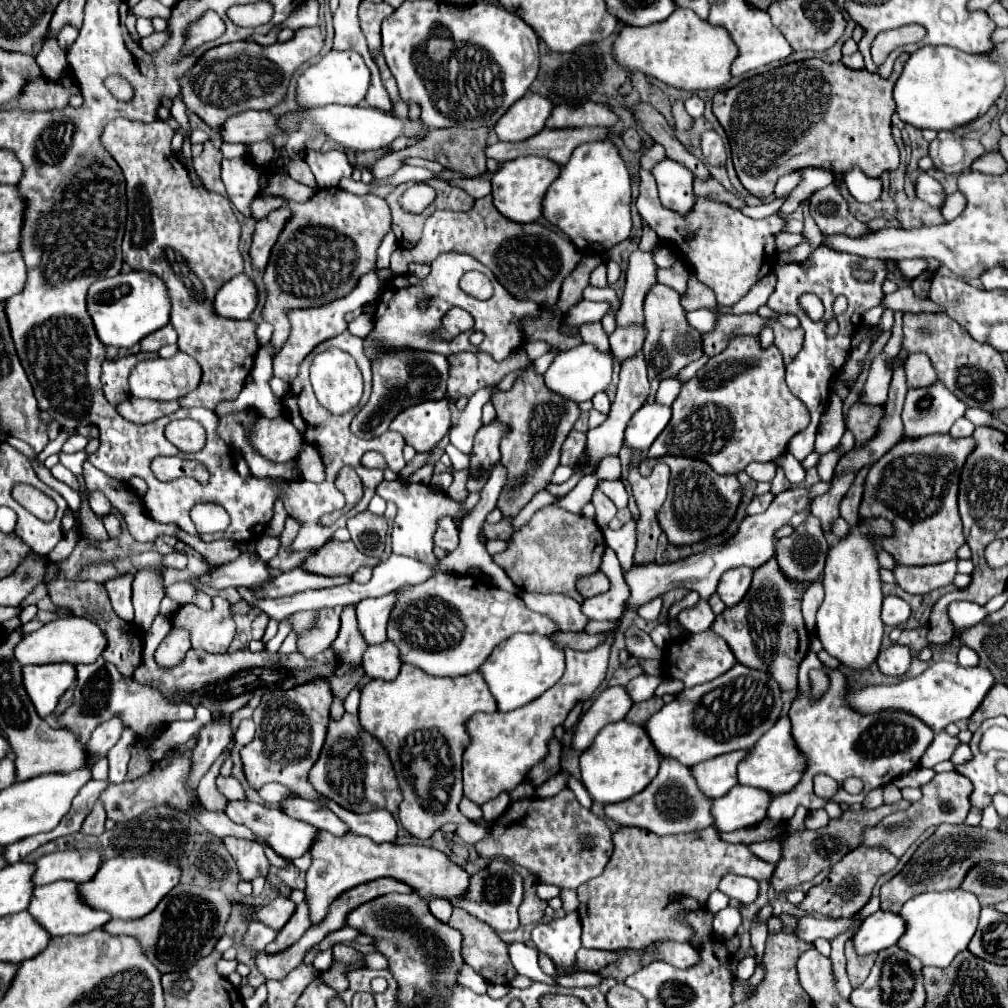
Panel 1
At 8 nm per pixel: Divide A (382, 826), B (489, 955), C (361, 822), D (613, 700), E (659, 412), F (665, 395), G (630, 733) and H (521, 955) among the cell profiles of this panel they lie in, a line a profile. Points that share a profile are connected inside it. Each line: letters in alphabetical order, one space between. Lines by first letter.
A C
B
D
E
F
G
H

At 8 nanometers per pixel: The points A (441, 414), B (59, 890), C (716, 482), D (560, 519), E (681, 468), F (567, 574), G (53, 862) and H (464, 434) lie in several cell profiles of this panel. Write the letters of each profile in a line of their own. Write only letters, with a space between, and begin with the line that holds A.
A
B
C E
D F
G
H

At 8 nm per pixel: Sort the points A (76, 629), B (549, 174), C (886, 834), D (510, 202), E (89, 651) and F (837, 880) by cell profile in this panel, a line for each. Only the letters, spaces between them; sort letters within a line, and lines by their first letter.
A E
B D
C
F

